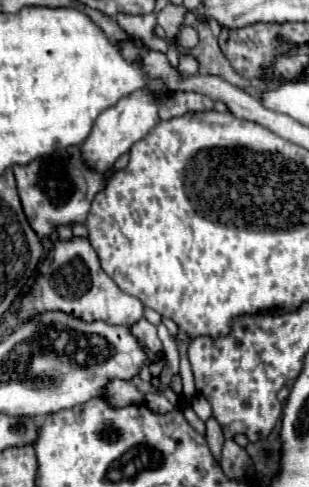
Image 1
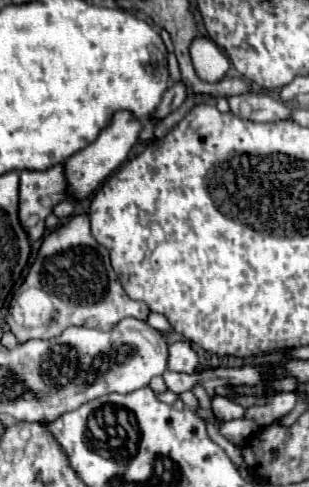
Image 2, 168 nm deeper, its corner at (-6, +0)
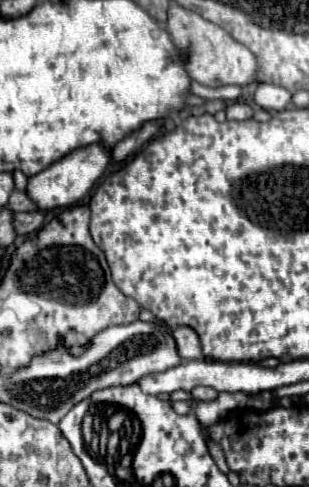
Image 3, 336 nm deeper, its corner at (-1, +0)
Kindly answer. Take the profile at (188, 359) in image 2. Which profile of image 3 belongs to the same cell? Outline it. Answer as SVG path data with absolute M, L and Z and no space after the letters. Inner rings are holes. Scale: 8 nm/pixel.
M185 325L175 327L173 337L177 341L177 349L183 359L201 359L203 357L199 335L191 327L185 327Z

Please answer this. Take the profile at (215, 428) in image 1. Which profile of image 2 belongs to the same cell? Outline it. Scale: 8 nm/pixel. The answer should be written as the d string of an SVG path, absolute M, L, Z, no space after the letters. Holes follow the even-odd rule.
M216 395L212 399L212 411L214 411L216 419L220 419L220 421L232 421L232 419L244 417L244 409L240 405L236 405L230 399L220 397L220 395Z

